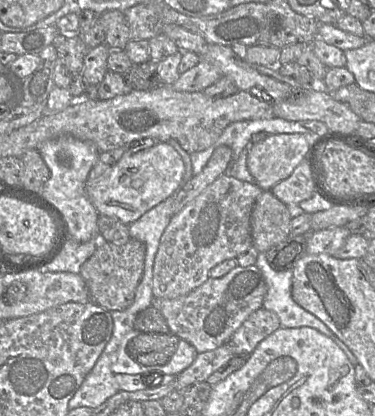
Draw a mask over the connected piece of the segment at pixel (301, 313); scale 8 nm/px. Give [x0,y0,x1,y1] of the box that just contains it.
[255,252,359,367]

